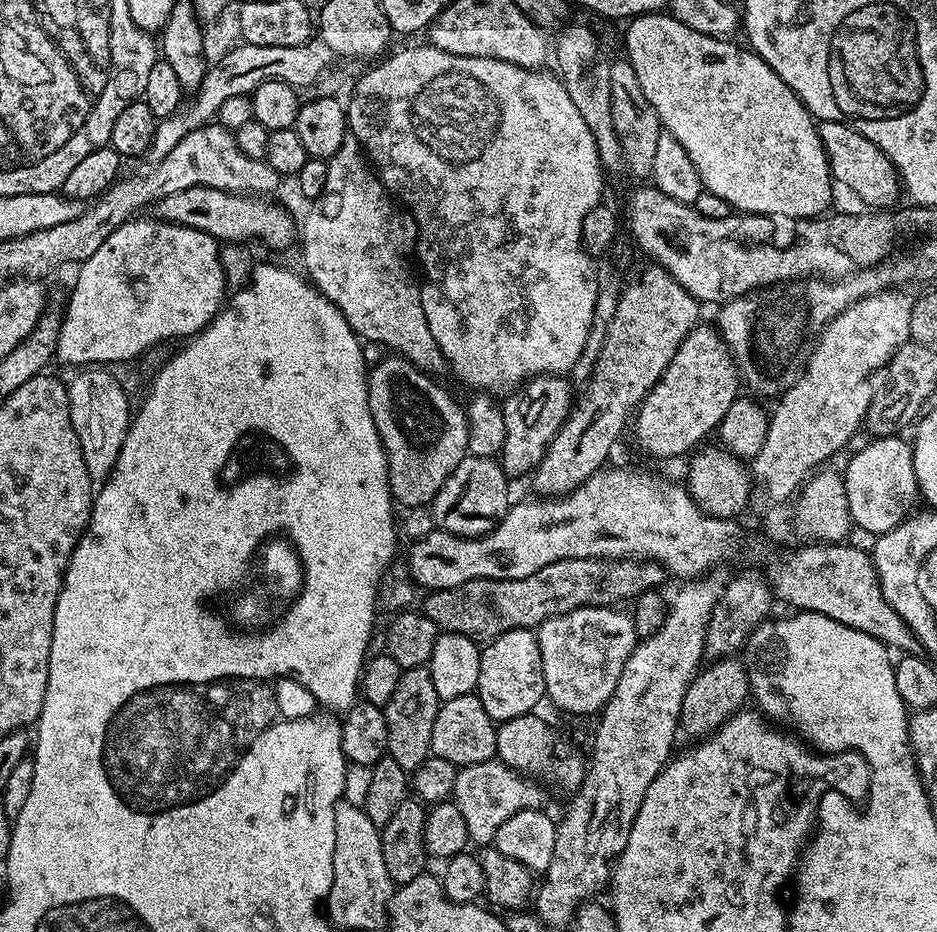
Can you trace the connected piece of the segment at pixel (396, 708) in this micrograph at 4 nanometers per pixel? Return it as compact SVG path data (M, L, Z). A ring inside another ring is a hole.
M427 667L406 668L400 673L398 690L390 694L390 702L384 705L386 718L386 734L388 735L387 755L402 766L409 774L416 771L422 762L426 762L432 751L432 735L434 734L434 718L438 718L438 710L442 701L438 690L434 690L434 678Z

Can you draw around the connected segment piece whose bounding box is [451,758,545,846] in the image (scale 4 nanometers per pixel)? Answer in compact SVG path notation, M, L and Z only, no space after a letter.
M496 758L481 764L463 765L456 773L451 799L458 810L462 810L462 818L466 818L469 841L476 846L491 845L498 834L498 826L502 826L506 818L514 818L514 814L527 808L543 809L544 796L536 785L535 779L509 768Z

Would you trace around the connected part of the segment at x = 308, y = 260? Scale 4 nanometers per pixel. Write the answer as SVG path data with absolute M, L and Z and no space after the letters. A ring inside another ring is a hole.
M349 135L342 142L342 146L338 146L338 154L334 154L329 158L328 170L326 172L326 190L322 190L322 194L314 201L316 212L309 214L305 220L302 220L302 244L304 240L304 268L303 271L310 277L311 283L330 302L334 302L334 306L338 306L338 310L346 318L348 325L356 331L356 335L365 341L373 340L376 344L388 348L389 353L402 356L405 360L410 361L416 368L420 368L427 372L435 372L434 370L447 369L448 363L442 350L438 346L438 342L434 342L434 338L430 334L430 326L426 326L426 314L422 310L422 298L420 297L420 284L412 277L412 268L414 272L414 264L408 259L413 259L416 250L416 241L418 233L416 230L416 222L411 215L403 207L398 206L397 201L393 199L387 188L380 181L379 175L374 171L373 165L370 163L364 147L356 140L356 137Z

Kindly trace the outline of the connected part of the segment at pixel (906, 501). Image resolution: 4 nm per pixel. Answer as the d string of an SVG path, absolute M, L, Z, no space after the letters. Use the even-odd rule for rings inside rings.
M900 436L877 437L870 440L862 450L858 451L850 460L843 478L846 486L847 501L853 523L872 536L880 535L894 529L913 511L914 500L919 497L917 478L914 472L913 452L911 445Z

